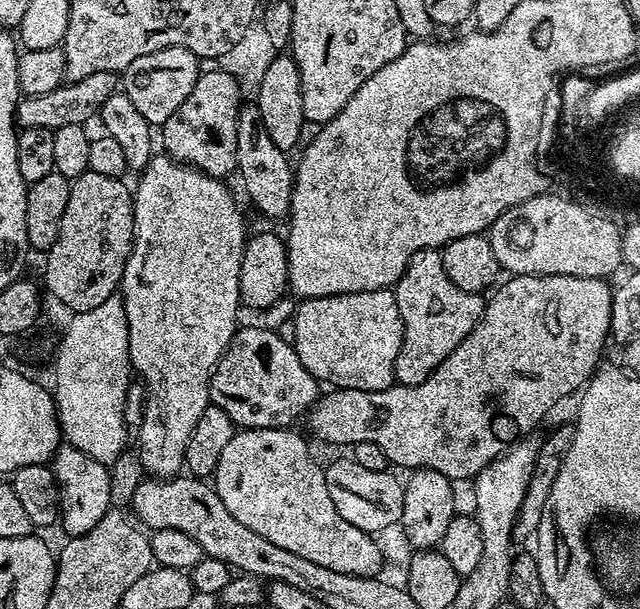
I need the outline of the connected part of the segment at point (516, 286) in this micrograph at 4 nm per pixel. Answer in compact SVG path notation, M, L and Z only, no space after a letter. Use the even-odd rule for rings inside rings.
M516 275L507 278L507 280L507 283L494 296L489 296L486 299L484 313L478 324L472 329L472 333L468 333L468 337L464 337L464 341L460 345L456 345L456 349L452 349L452 353L448 353L446 360L427 379L420 381L420 385L415 387L395 385L383 391L365 391L364 389L348 389L347 387L327 390L327 395L325 392L308 412L308 420L310 419L310 427L314 430L315 437L323 439L326 443L380 445L380 449L384 449L387 460L393 466L395 463L398 467L406 467L405 469L427 467L433 471L444 473L444 477L448 477L451 481L459 481L458 479L470 481L473 480L474 476L481 473L493 459L499 459L502 452L509 449L511 445L531 434L535 430L534 426L565 395L570 395L573 391L575 393L581 392L587 386L586 378L593 371L596 371L599 364L603 362L602 346L611 338L612 287L611 284L608 285L609 282L606 279L581 279L571 275Z

